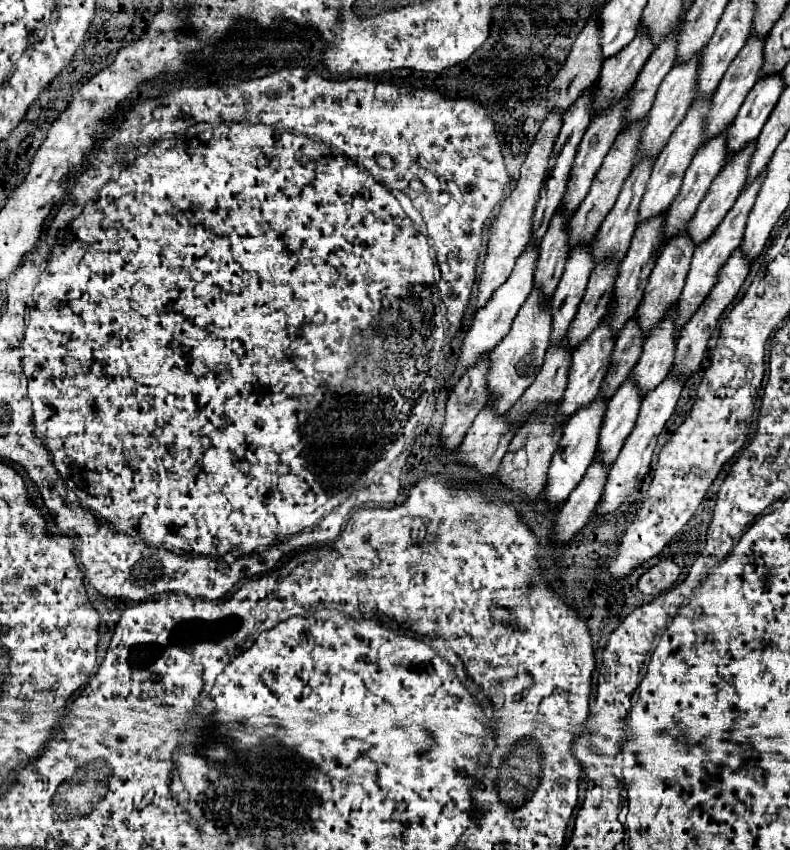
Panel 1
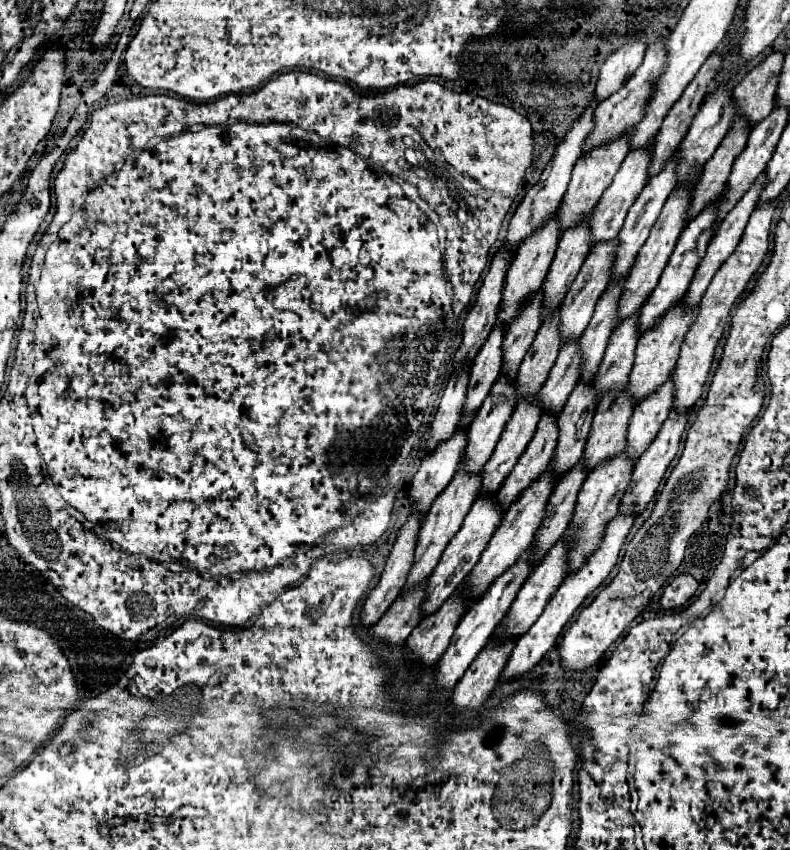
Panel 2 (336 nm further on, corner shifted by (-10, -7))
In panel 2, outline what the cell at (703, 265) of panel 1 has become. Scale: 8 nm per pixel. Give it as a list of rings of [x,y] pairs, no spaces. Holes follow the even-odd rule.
[[[671,376],[671,380],[663,384],[663,388],[657,388],[655,392],[651,392],[651,396],[643,398],[643,402],[635,406],[627,434],[629,456],[639,458],[645,452],[645,448],[651,444],[651,440],[657,436],[657,430],[661,428],[673,406],[675,400],[673,390],[675,390],[675,382]]]

